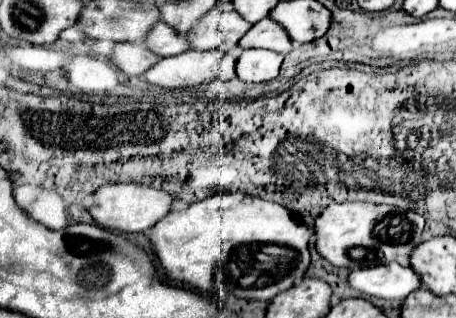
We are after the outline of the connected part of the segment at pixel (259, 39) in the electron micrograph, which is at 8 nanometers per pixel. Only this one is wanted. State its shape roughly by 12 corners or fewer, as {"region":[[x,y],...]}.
{"region":[[266,17],[242,37],[240,47],[292,51],[288,31]]}

